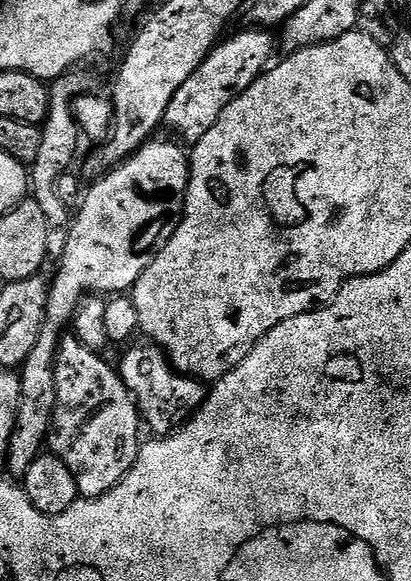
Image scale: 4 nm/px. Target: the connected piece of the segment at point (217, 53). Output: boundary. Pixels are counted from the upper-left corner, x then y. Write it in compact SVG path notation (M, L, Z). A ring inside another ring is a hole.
M268 29L251 30L240 31L233 39L225 38L217 42L211 53L202 61L202 65L198 65L198 69L194 69L194 73L186 77L182 89L174 93L164 114L163 126L169 127L174 134L181 135L176 137L185 144L195 145L202 141L202 137L206 137L206 133L214 129L214 121L222 117L222 109L226 109L230 101L234 101L246 89L250 89L254 80L259 79L273 62L272 50L277 50L277 36Z

